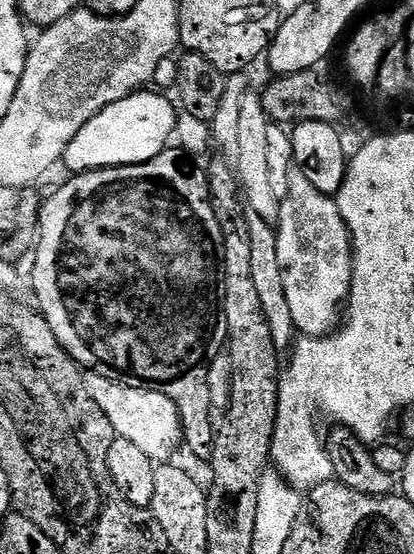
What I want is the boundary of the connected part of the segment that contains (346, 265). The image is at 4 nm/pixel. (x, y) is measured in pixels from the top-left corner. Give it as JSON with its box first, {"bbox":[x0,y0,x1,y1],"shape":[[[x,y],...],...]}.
{"bbox":[275,168,353,337],"shape":[[[290,168],[289,175],[287,197],[281,199],[281,210],[275,222],[283,291],[287,295],[287,307],[291,307],[294,330],[307,337],[323,337],[338,328],[349,300],[349,288],[353,286],[353,238],[330,194],[319,192],[301,169]]]}

